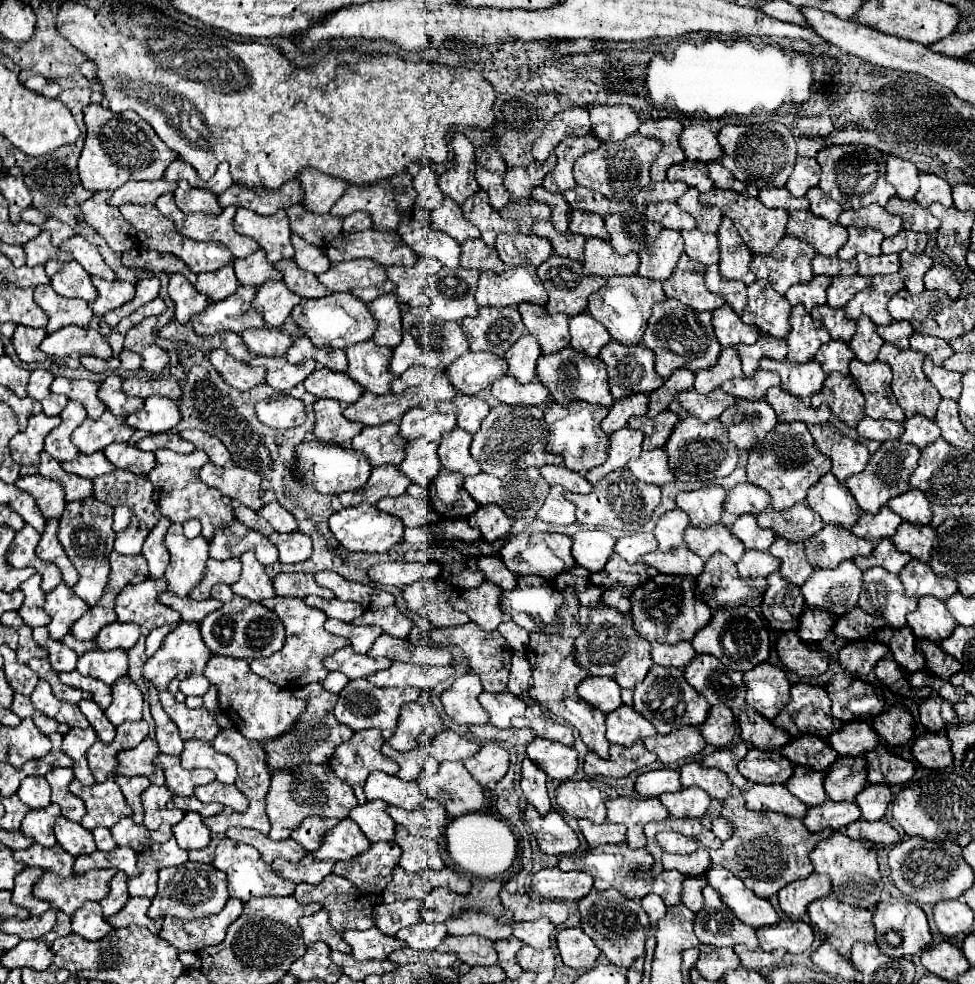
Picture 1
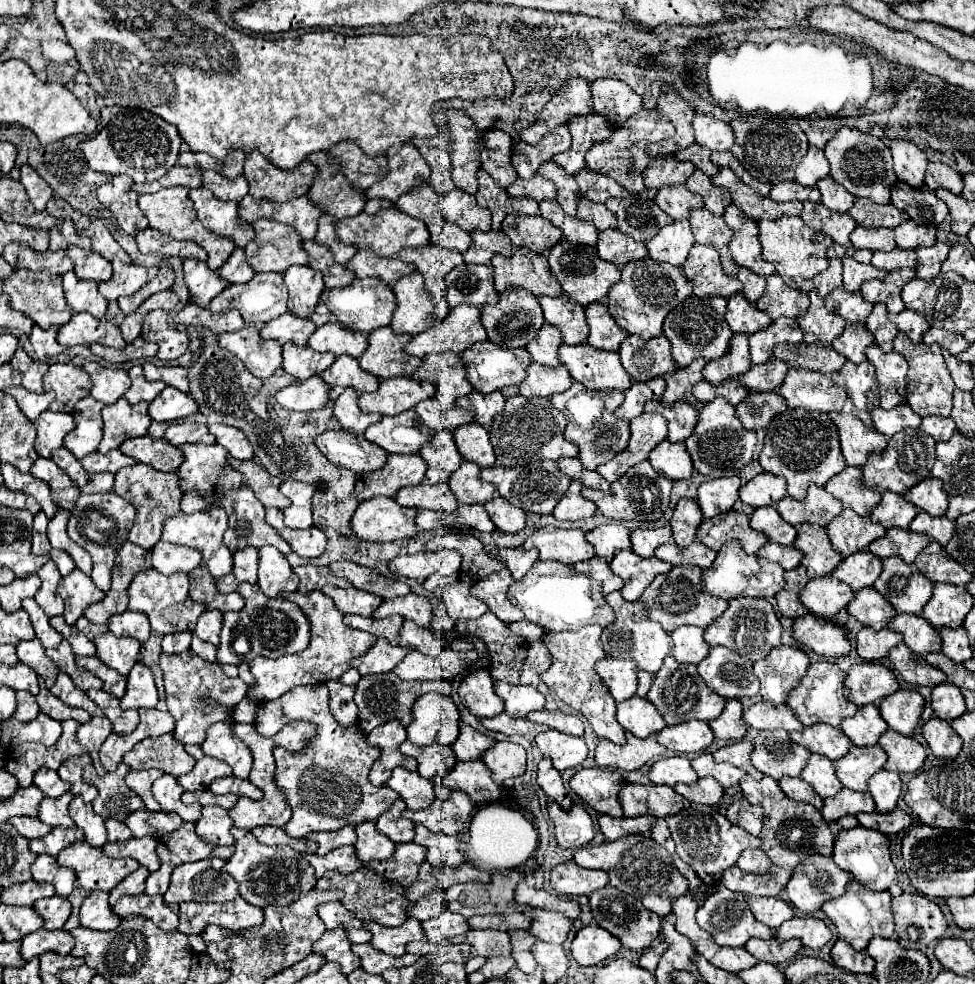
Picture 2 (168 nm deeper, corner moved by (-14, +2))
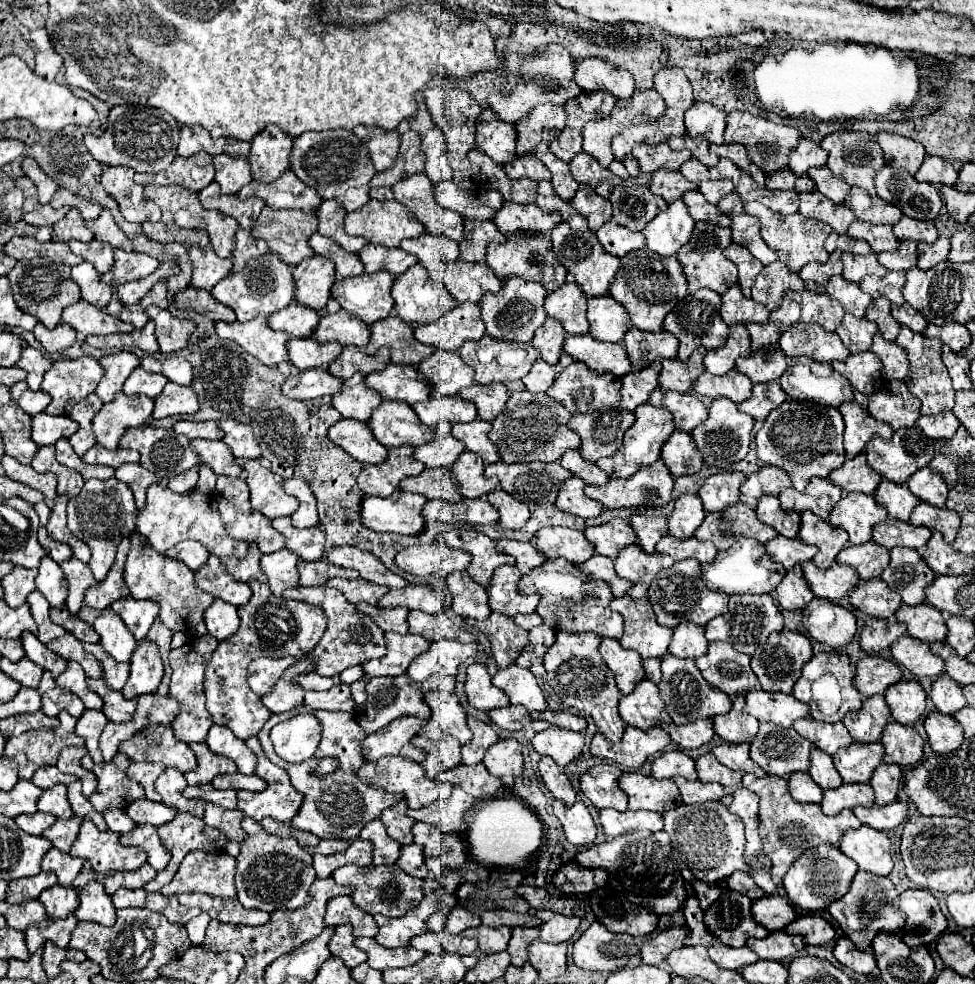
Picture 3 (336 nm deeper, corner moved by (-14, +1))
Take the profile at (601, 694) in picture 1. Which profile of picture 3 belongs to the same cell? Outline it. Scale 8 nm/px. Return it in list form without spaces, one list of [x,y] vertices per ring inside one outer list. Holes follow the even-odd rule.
[[[603,638],[599,652],[609,670],[615,674],[621,694],[631,694],[631,690],[635,690],[635,686],[645,678],[639,654],[625,650],[615,638]]]

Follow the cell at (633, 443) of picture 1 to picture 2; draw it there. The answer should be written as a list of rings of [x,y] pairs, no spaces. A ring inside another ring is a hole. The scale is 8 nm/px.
[[[639,415],[635,421],[631,421],[631,439],[629,445],[619,457],[599,465],[597,473],[605,477],[609,483],[617,481],[631,465],[641,463],[649,457],[651,449],[655,449],[663,439],[667,437],[667,421],[663,417],[655,415]]]

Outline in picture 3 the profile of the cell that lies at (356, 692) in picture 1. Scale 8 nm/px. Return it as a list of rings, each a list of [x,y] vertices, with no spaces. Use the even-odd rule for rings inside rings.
[[[407,674],[395,676],[395,678],[373,678],[367,682],[367,702],[357,708],[355,720],[363,728],[365,734],[377,732],[379,728],[387,726],[391,720],[399,716],[419,716],[419,718],[429,718],[431,710],[425,704],[425,686],[409,680]]]

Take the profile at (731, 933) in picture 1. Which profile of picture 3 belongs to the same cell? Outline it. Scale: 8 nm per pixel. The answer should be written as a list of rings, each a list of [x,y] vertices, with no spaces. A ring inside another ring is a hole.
[[[725,892],[715,906],[705,912],[711,934],[731,948],[745,946],[747,938],[767,938],[767,930],[751,916],[751,900],[739,892]]]

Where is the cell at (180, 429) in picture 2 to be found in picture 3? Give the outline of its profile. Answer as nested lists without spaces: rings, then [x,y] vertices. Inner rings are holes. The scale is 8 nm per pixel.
[[[179,420],[175,426],[177,434],[185,434],[187,438],[207,438],[207,440],[221,440],[223,430],[217,426],[215,420],[209,422],[189,422],[189,420]]]

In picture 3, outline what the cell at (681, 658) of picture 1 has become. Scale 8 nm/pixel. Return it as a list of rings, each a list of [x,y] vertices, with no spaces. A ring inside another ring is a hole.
[[[681,622],[673,630],[673,638],[669,644],[669,654],[677,658],[699,658],[707,652],[707,638],[703,636],[703,628],[691,622]]]

